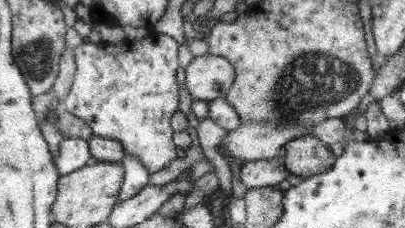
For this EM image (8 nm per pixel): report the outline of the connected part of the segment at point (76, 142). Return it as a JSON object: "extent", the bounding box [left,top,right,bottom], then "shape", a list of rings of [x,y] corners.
{"extent":[53,137,92,176],"shape":[[[68,137],[60,144],[57,155],[53,157],[53,163],[58,168],[60,176],[70,174],[92,161],[88,141]]]}

